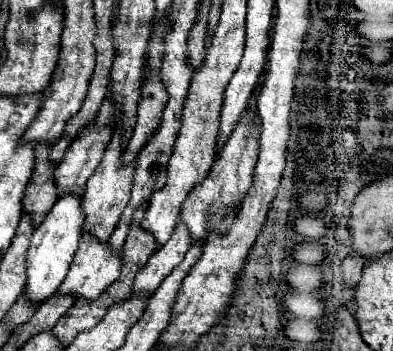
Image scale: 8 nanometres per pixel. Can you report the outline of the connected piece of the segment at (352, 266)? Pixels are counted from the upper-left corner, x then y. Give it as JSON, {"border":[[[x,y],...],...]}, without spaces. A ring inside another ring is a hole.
{"border":[[[351,255],[351,257],[347,257],[345,261],[343,261],[343,281],[349,285],[349,287],[355,287],[357,283],[359,283],[359,279],[361,279],[361,271],[363,271],[363,267],[365,267],[365,263],[367,263],[369,259],[365,259],[365,257],[361,257],[361,255]]]}

